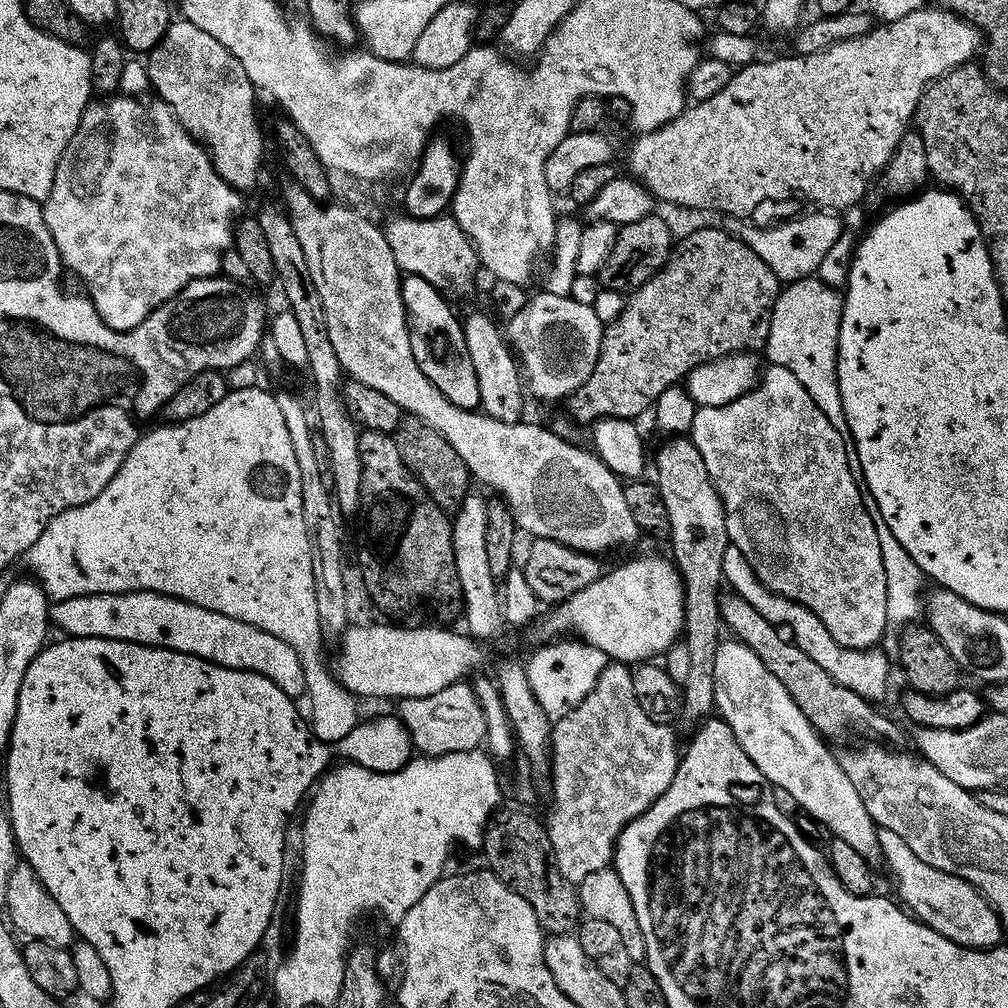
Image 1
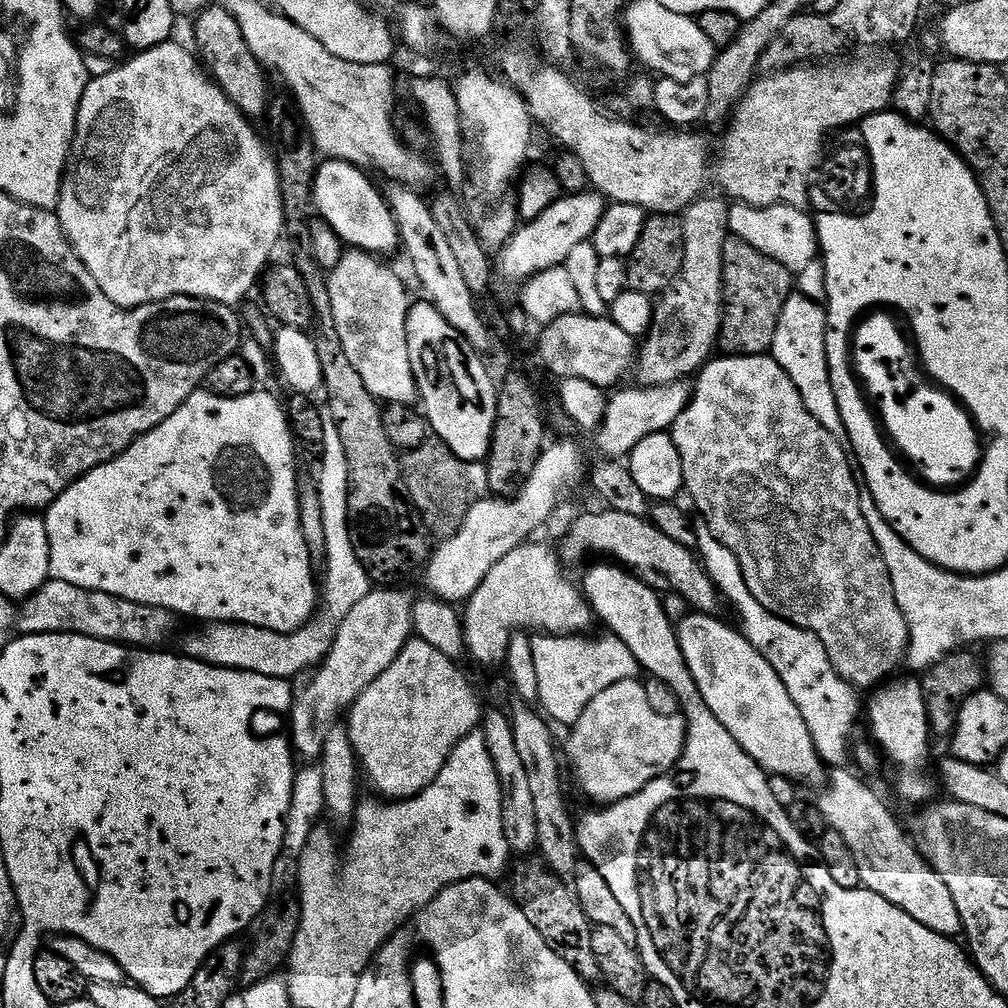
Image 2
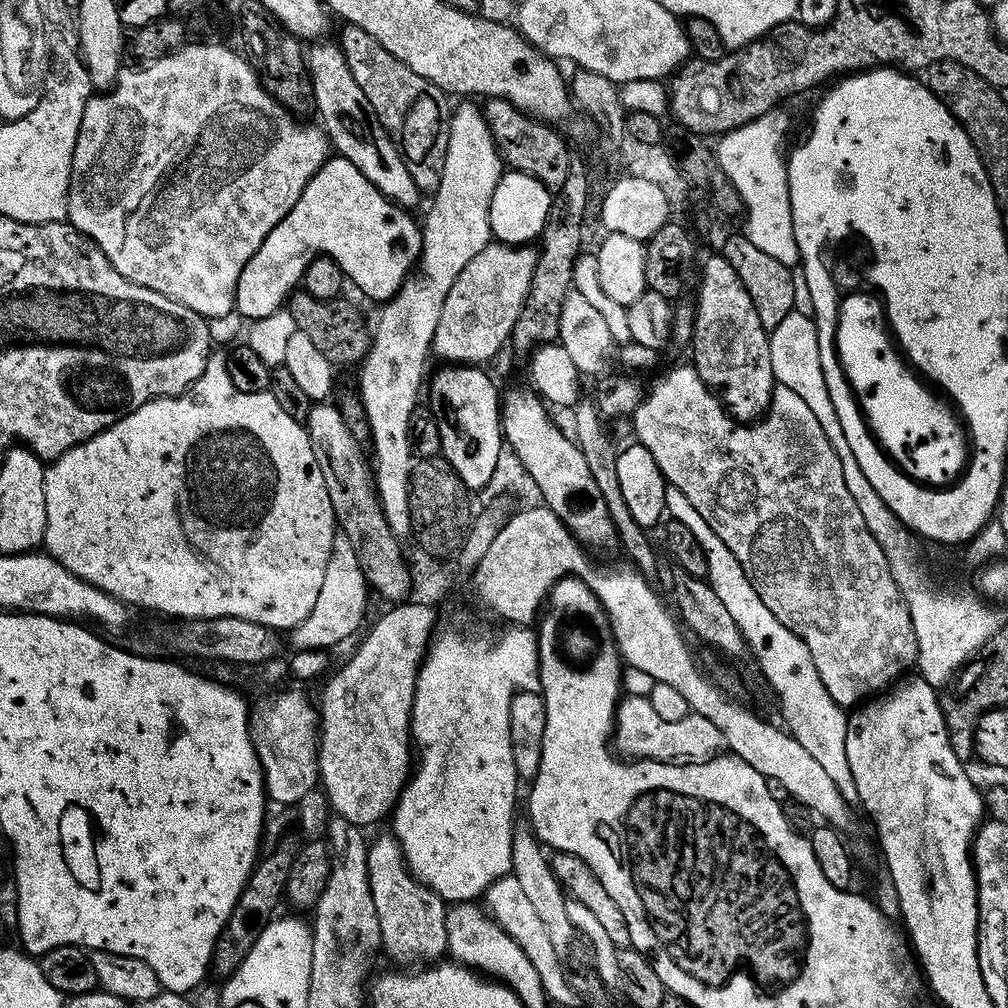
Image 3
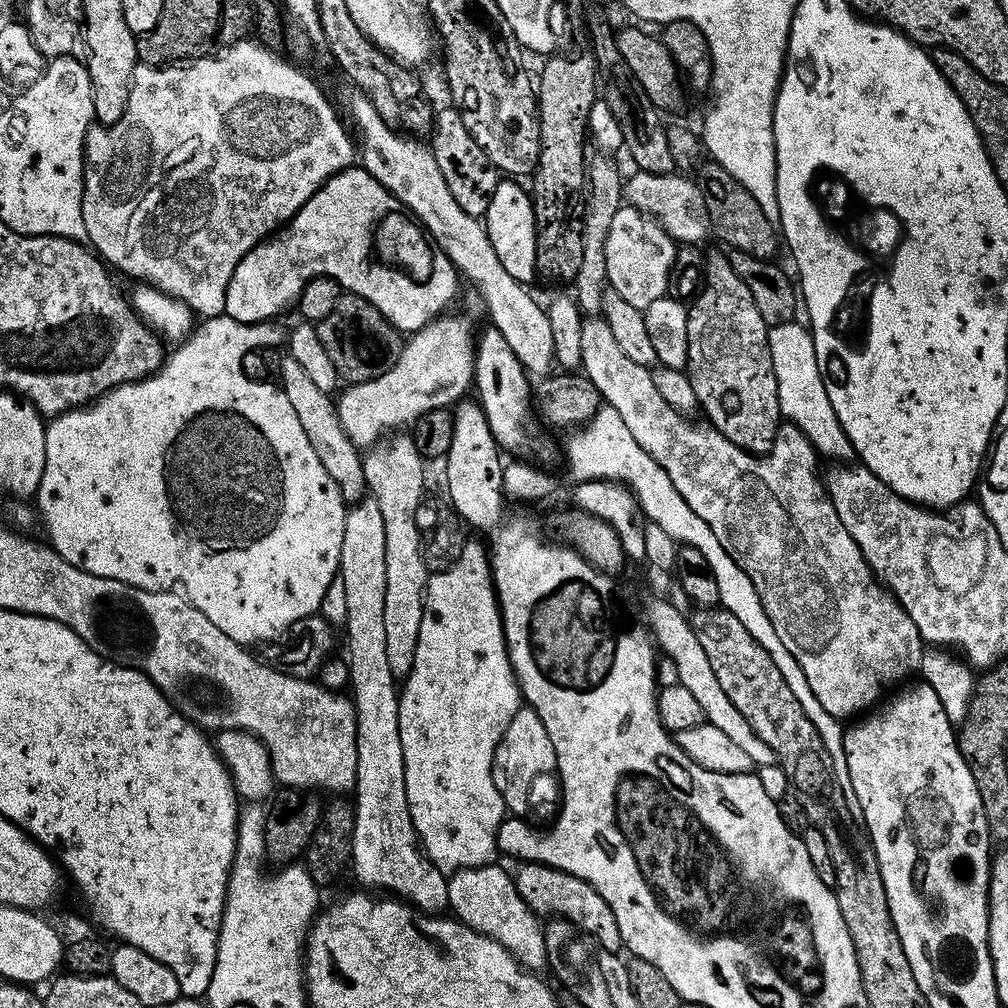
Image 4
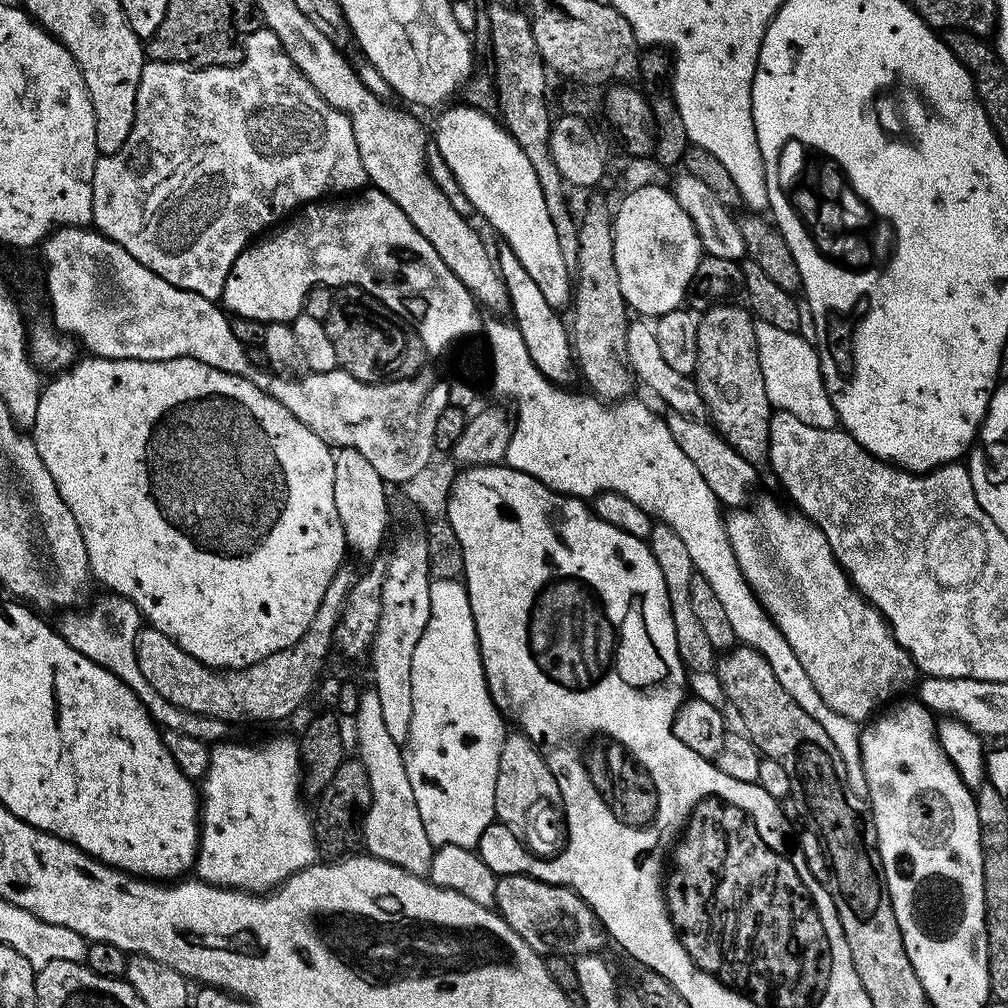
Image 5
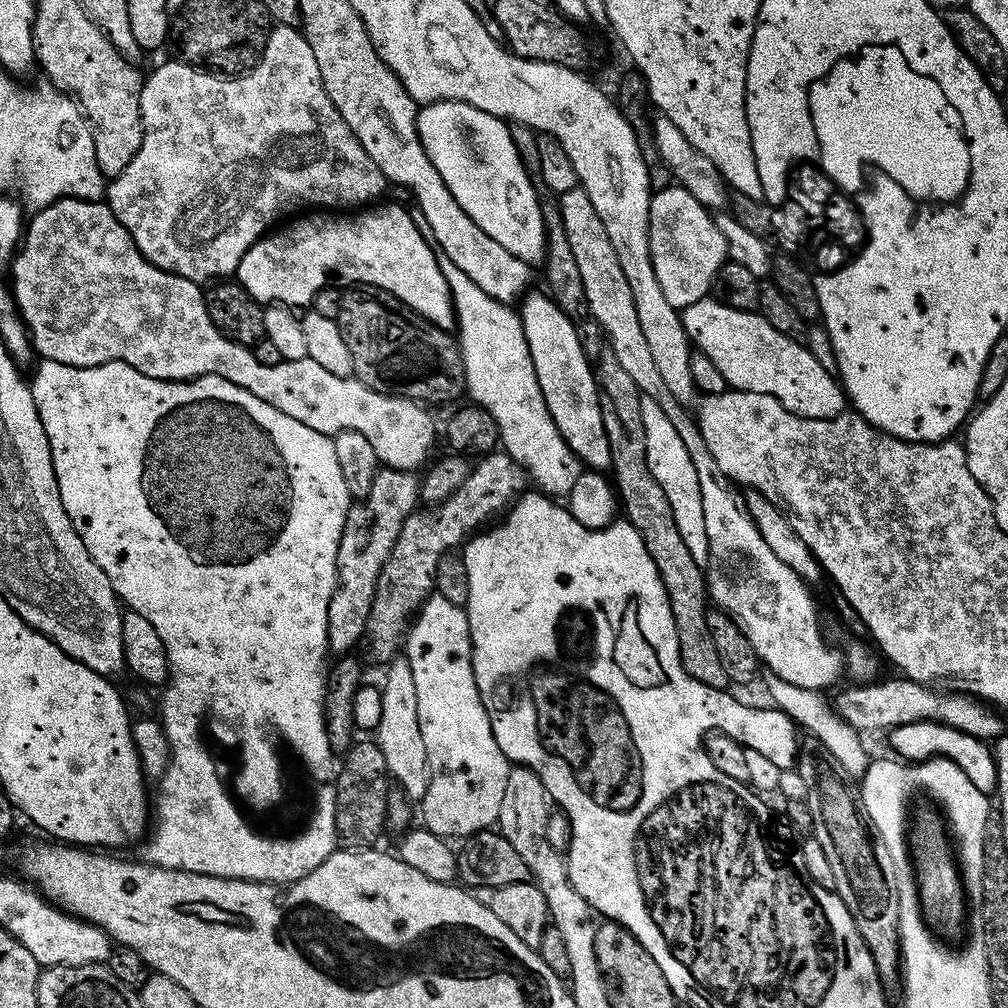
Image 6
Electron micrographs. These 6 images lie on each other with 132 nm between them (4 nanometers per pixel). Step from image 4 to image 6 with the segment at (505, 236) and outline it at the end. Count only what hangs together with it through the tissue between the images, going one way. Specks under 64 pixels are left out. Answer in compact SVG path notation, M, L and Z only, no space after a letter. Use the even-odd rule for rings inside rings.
M531 292L523 295L518 315L547 410L573 455L593 471L607 471L612 462L610 442L602 422L595 371L583 350L579 329L547 293Z

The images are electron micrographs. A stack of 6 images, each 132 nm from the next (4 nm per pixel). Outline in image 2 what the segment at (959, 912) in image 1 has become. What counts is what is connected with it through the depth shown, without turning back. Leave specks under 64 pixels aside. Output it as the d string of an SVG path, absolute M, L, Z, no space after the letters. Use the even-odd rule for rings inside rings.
M844 766L831 769L828 789L817 798L816 804L824 815L823 823L842 834L846 846L850 846L861 885L874 894L882 894L886 902L906 910L906 914L910 914L912 920L922 922L922 926L943 936L955 937L962 925L946 882L942 882L938 873L917 852L915 843L906 835L905 829L904 832L900 829L899 822L880 801L879 794L867 788L855 776L855 771L847 772L846 769Z

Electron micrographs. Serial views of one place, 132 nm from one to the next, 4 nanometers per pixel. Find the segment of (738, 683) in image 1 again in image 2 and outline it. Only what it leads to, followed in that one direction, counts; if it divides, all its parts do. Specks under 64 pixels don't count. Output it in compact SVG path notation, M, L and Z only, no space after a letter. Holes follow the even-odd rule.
M695 610L687 613L675 625L676 637L680 643L682 654L686 658L686 666L698 686L698 694L702 694L702 702L734 734L738 746L750 758L754 758L756 763L764 769L765 773L776 773L791 778L793 781L800 780L820 780L826 776L826 768L816 753L814 742L810 738L810 730L790 694L786 694L786 686L782 686L782 678L774 674L774 666L762 658L762 654L754 647L751 642L744 637L744 633L739 627L723 624L720 620L715 620L715 615L707 612L697 612Z

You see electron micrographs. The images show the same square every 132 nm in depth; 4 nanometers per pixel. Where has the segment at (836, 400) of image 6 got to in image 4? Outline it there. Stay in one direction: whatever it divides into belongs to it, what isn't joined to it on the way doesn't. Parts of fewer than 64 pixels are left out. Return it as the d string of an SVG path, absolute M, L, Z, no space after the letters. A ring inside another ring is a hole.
M794 323L773 324L769 327L768 336L773 370L777 376L781 417L787 423L798 426L821 457L829 456L832 462L851 461L848 459L854 456L852 443L846 430L842 430L842 422L838 422L838 414L834 414L834 406L830 406L830 397L818 370L811 331Z

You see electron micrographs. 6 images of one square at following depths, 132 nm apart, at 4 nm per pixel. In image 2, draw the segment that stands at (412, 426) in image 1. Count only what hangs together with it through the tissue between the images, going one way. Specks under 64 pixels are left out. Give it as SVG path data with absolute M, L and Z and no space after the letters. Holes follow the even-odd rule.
M435 438L423 440L418 446L401 451L398 459L402 491L420 523L433 537L453 536L458 526L462 526L462 518L466 518L470 503L468 476L464 473L465 461L459 460L450 446Z

